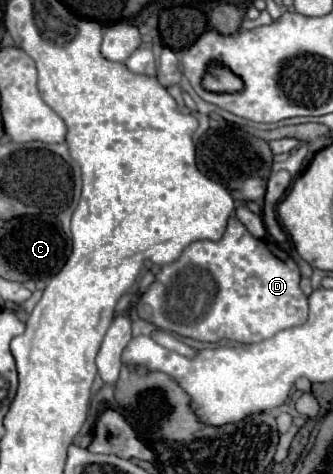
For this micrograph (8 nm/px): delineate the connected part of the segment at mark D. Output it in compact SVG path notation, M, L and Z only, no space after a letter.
M236 216L228 218L226 232L220 240L198 240L192 242L178 260L166 264L156 274L156 280L142 294L136 304L136 314L152 322L158 330L174 332L198 342L262 342L272 338L276 332L292 326L300 326L308 318L308 298L300 290L300 268L298 264L280 250L274 242L254 238Z

